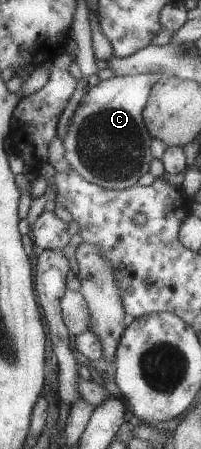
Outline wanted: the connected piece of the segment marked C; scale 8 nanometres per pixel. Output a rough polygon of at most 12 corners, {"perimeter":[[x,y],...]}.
{"perimeter":[[158,72],[84,92],[62,140],[70,169],[105,190],[148,172],[141,111]]}

